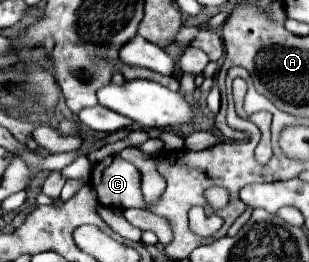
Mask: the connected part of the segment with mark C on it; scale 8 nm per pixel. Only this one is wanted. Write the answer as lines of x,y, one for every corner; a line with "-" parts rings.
107,156
97,162
91,170
91,182
97,192
97,200
105,206
145,208
139,170
119,156

